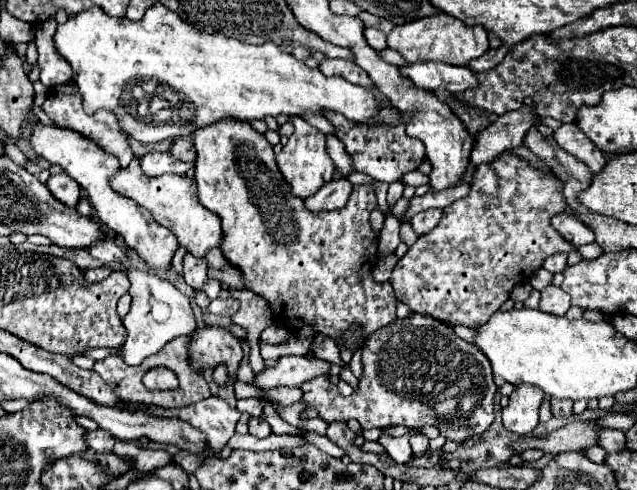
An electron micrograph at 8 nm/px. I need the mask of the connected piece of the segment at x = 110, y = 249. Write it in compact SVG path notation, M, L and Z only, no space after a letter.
M110 238L108 240L100 240L96 242L92 248L88 248L88 252L100 260L100 262L108 262L108 260L118 260L120 262L120 270L126 272L128 280L130 280L130 296L132 296L132 308L130 312L124 316L124 328L128 332L128 340L120 350L109 350L107 348L86 349L82 355L94 358L94 360L103 360L109 354L118 354L122 356L122 360L130 366L138 366L142 364L142 360L160 352L164 348L166 342L174 340L176 336L188 336L196 330L196 320L194 320L194 312L190 308L188 298L168 280L152 274L152 272L140 272L136 268L130 266L126 250L118 248Z

